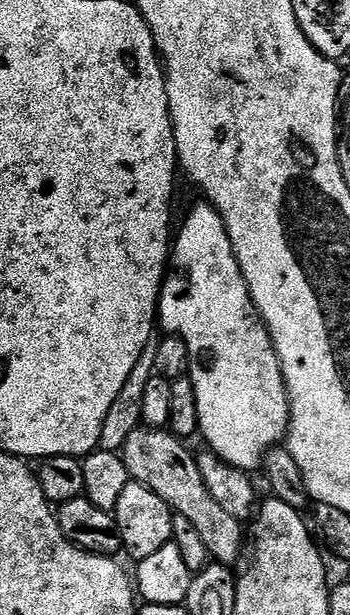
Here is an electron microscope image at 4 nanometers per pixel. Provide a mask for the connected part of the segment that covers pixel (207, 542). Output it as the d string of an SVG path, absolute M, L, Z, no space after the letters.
M138 427L132 431L124 445L125 466L132 480L155 491L155 495L159 495L159 499L163 499L163 503L167 503L176 516L188 519L193 524L203 539L203 547L207 547L210 558L216 564L236 566L243 557L246 530L242 522L227 515L227 511L215 503L211 491L207 491L207 483L203 483L203 475L199 475L194 450L189 450L185 445L188 444L182 438L174 437L165 429Z

